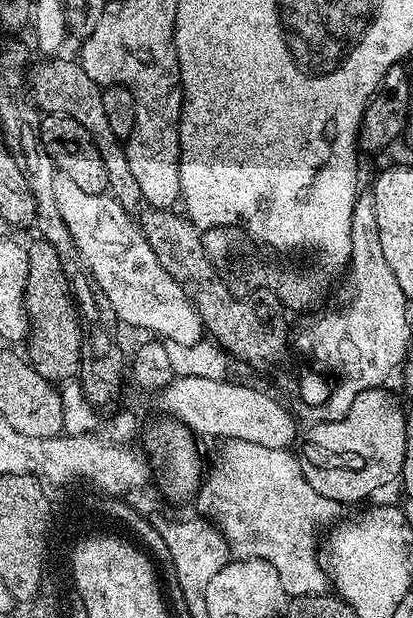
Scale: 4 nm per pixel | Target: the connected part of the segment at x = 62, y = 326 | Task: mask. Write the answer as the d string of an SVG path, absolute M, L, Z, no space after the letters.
M40 236L35 237L35 242L25 243L28 258L27 286L25 294L26 316L29 319L30 354L28 361L40 376L53 384L66 382L70 377L79 373L84 361L84 326L78 316L78 307L74 304L74 295L70 293L70 281L64 272L64 264L60 260L60 252L48 244Z

